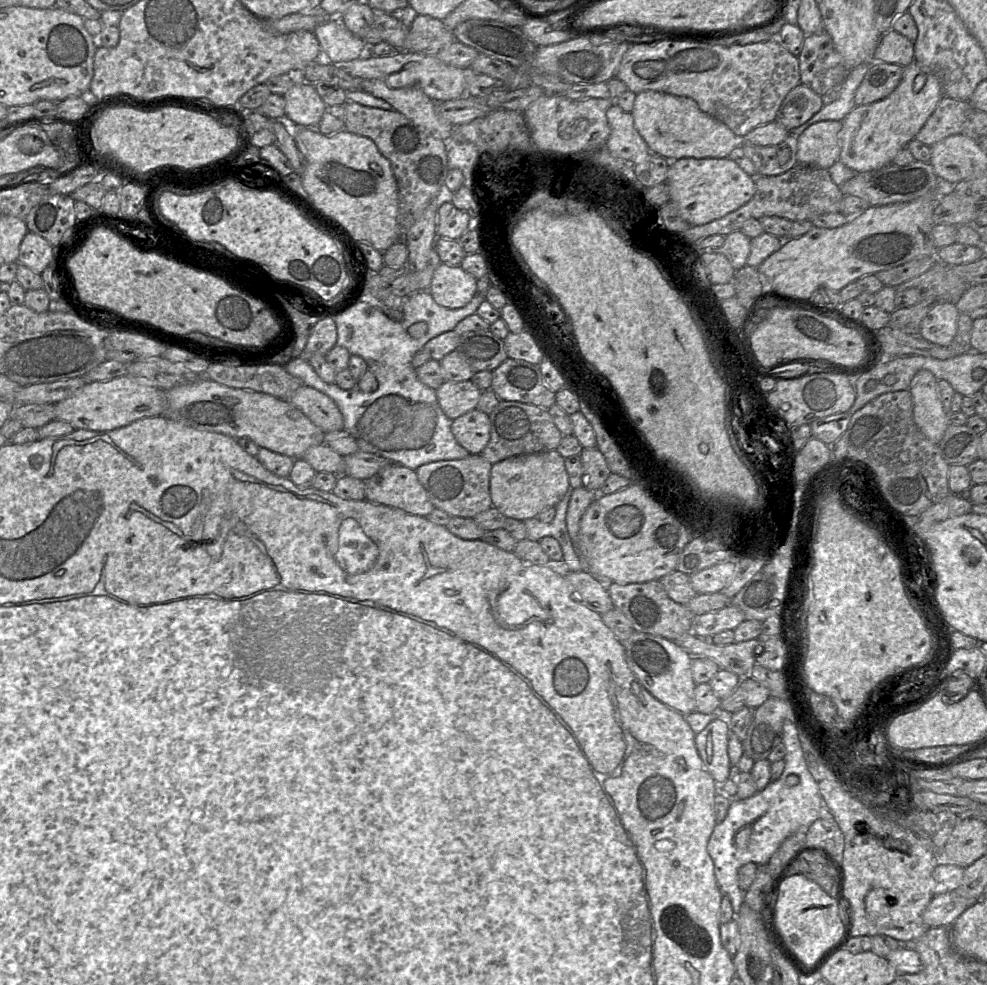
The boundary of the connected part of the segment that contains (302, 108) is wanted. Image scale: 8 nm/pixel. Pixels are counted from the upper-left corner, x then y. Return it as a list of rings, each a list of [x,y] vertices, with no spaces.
[[[295,76],[295,83],[283,96],[285,121],[290,126],[317,128],[327,106],[313,84]]]

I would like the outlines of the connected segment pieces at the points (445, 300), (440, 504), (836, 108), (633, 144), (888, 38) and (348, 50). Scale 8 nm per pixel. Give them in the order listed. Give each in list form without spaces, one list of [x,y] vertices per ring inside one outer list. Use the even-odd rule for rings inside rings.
[[[441,263],[434,271],[429,293],[434,301],[447,309],[465,307],[475,296],[477,279],[460,266]]]
[[[481,454],[463,459],[441,460],[417,468],[417,477],[435,508],[451,517],[474,518],[492,507],[490,496],[490,471],[492,464]]]
[[[862,63],[852,69],[841,85],[838,99],[823,105],[823,107],[807,122],[791,130],[789,135],[800,136],[808,127],[820,121],[842,121],[856,106],[854,103],[854,96],[869,67],[870,63]]]
[[[614,102],[607,110],[610,135],[605,142],[606,149],[615,157],[631,164],[642,160],[650,150],[634,126],[631,112],[623,111]]]
[[[892,29],[882,35],[873,54],[873,62],[886,62],[906,67],[913,61],[913,42]]]
[[[330,18],[314,31],[324,57],[330,63],[344,63],[367,54],[369,47],[352,34],[340,18]]]

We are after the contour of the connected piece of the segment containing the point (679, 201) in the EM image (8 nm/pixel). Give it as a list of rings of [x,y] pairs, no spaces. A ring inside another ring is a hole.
[[[728,157],[671,160],[666,183],[670,188],[670,202],[675,204],[681,218],[692,226],[704,225],[726,216],[745,205],[755,193],[755,177],[748,175]]]

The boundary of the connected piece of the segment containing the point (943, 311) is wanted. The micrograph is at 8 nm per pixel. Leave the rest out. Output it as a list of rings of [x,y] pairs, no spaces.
[[[938,302],[920,323],[920,335],[927,341],[948,347],[957,333],[959,311],[954,303]]]

